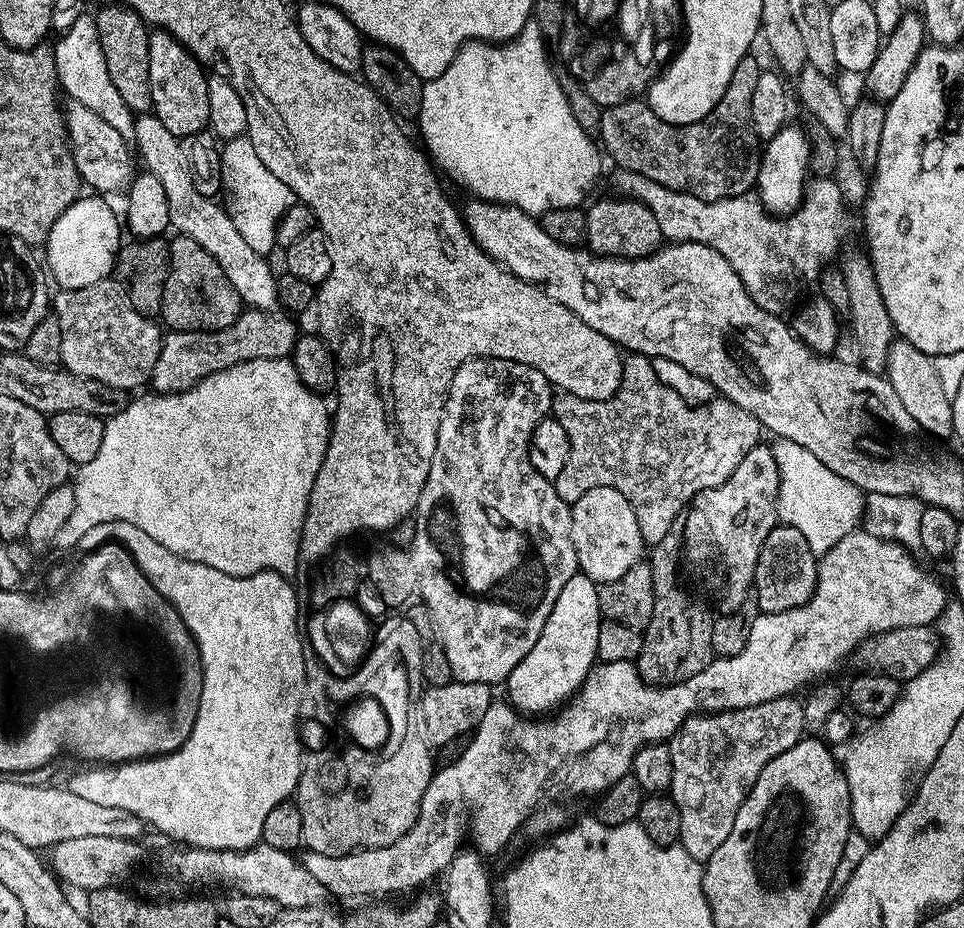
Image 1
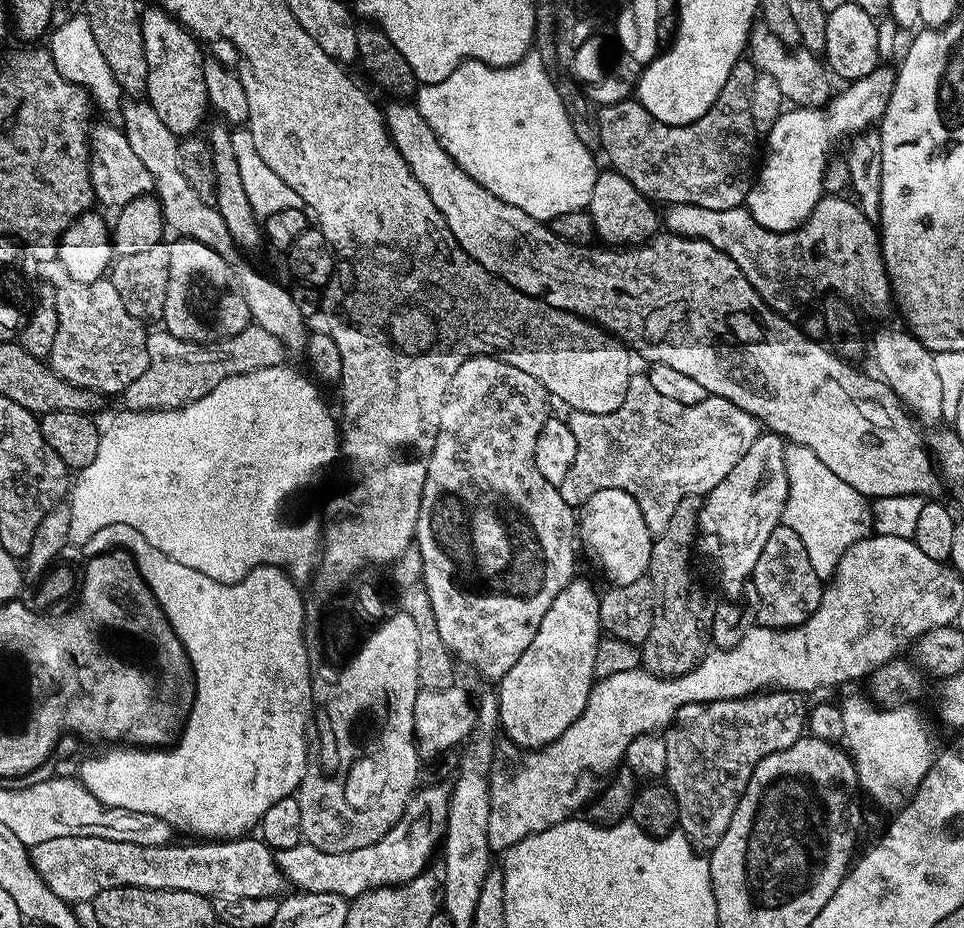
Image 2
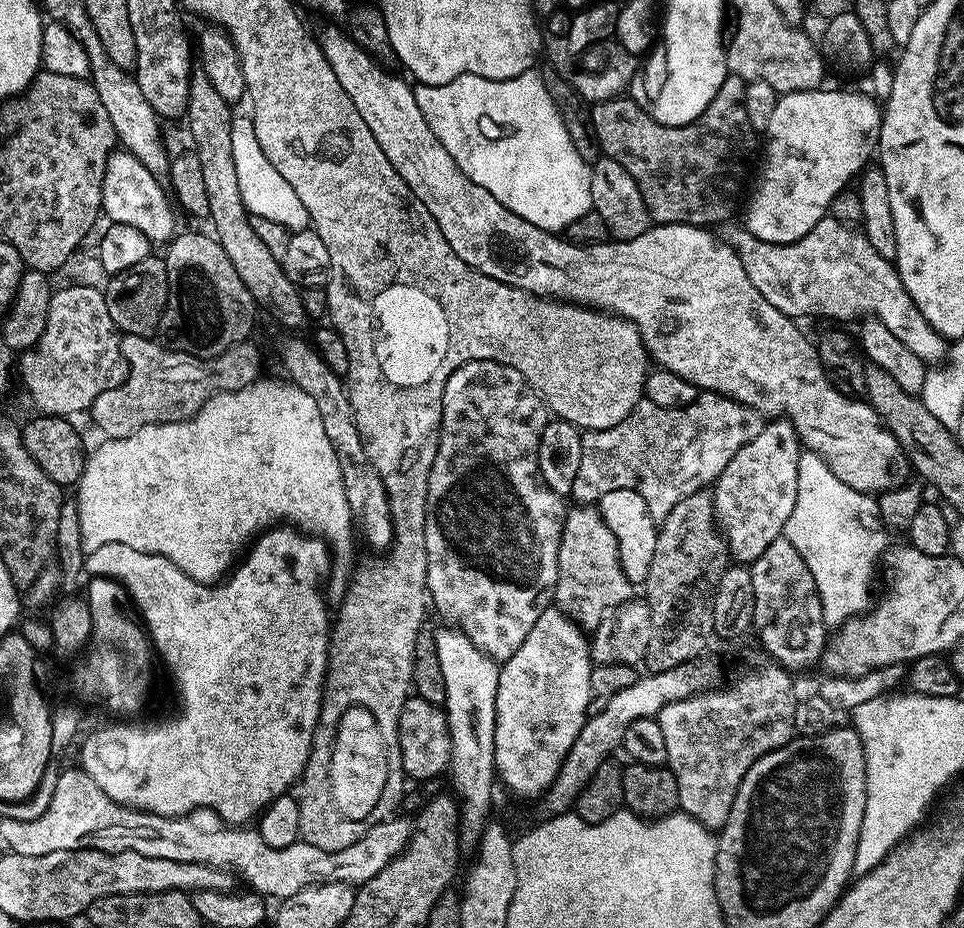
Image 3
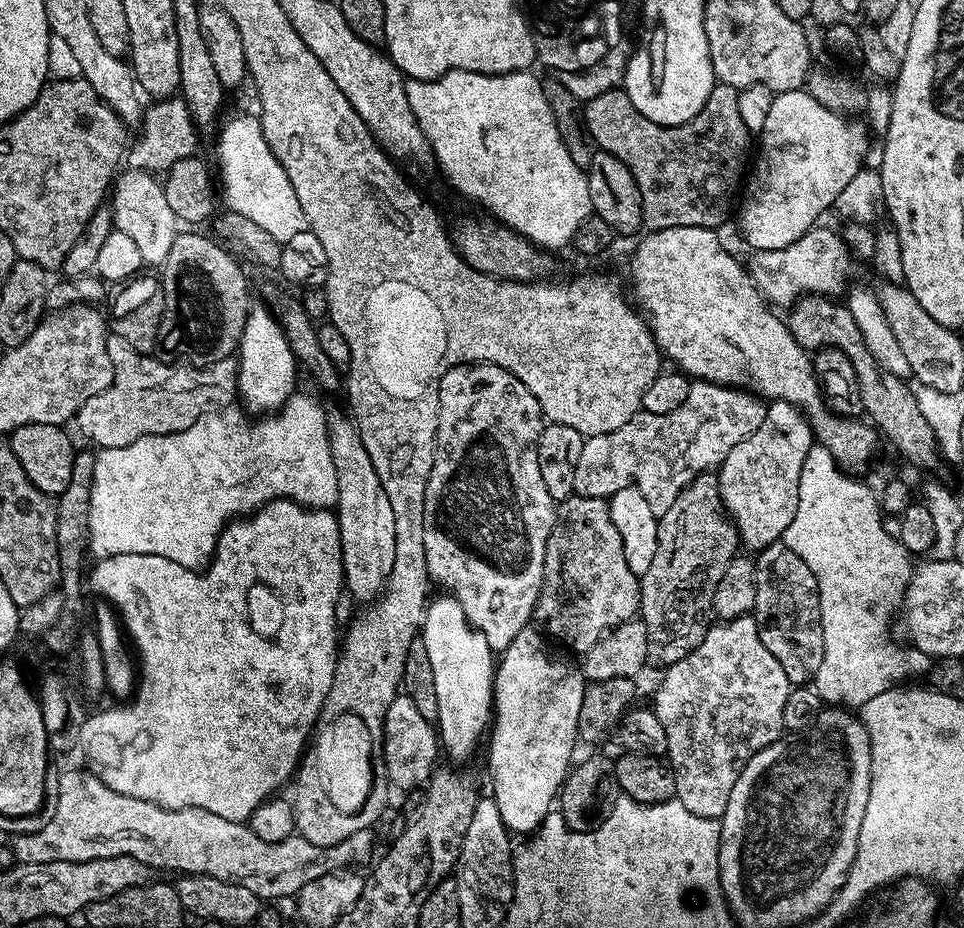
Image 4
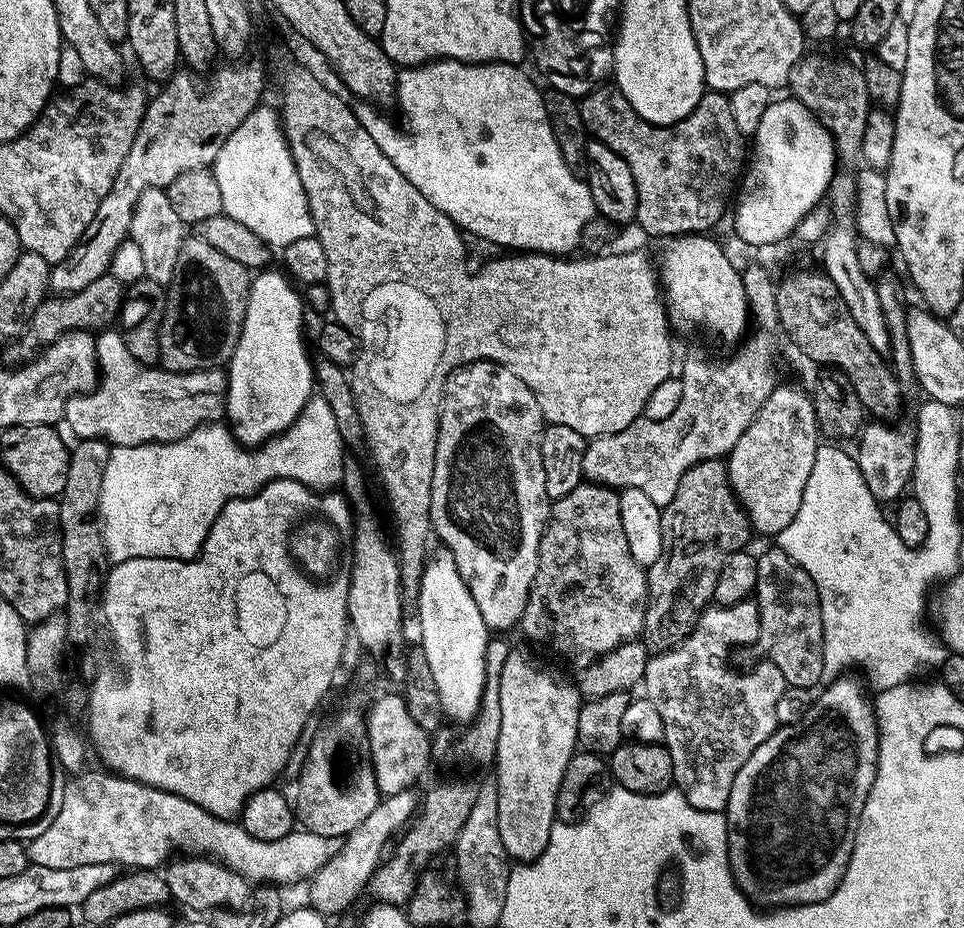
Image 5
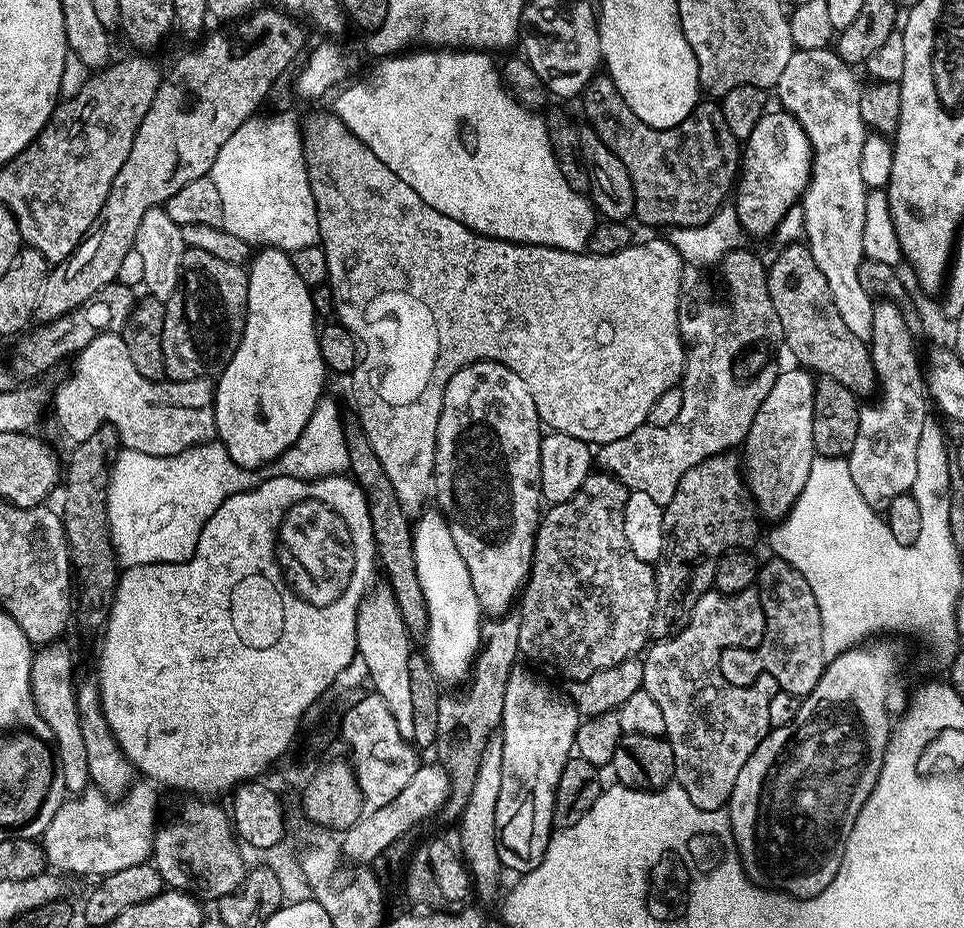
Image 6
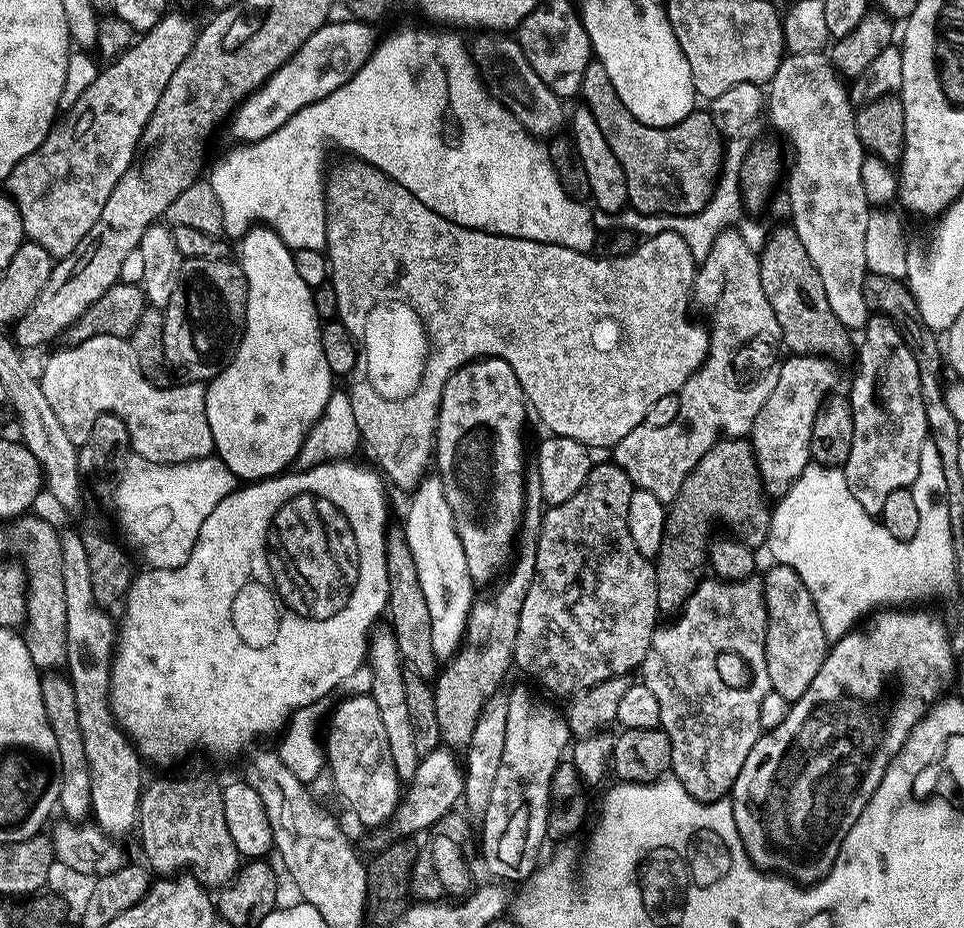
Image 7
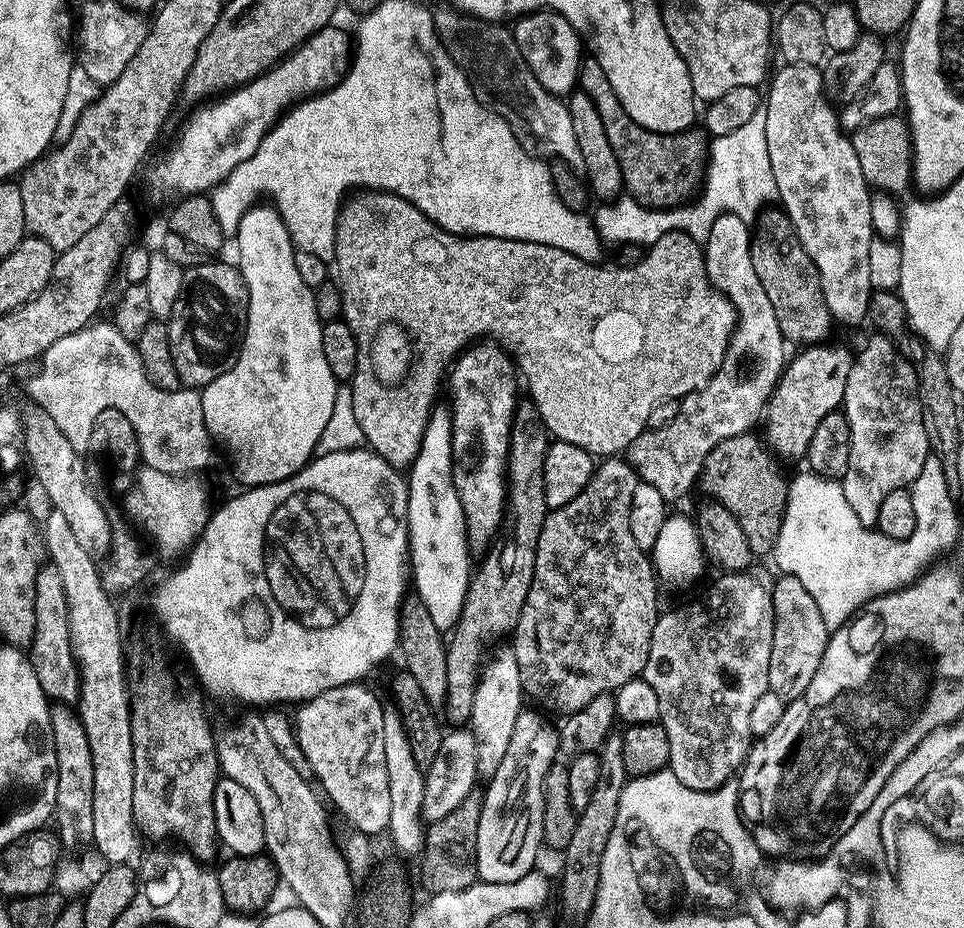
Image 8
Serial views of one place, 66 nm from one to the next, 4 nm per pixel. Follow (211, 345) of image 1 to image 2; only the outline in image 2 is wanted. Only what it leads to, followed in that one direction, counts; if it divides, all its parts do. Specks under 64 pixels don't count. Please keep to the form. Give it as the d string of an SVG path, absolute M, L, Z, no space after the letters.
M254 322L249 323L242 334L234 334L228 340L217 340L214 344L179 340L163 330L149 331L146 339L146 370L142 370L142 378L134 378L134 382L130 382L130 386L122 393L128 412L161 412L184 408L190 402L210 394L210 390L214 390L214 386L226 378L246 374L250 370L262 370L266 366L278 366L286 360L284 343Z

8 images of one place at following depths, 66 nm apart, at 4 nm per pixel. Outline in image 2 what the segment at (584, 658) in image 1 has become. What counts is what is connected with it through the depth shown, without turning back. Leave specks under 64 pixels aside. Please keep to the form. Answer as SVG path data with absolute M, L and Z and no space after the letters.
M574 578L550 602L538 634L498 682L498 724L520 750L545 748L582 714L597 679L594 654L602 639L600 596L586 581Z

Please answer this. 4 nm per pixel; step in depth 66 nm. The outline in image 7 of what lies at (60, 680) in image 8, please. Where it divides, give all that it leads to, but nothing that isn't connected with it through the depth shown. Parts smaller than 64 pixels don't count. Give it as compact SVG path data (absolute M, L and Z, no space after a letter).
M25 514L7 525L8 537L4 544L20 556L26 577L26 627L22 635L30 650L30 658L37 669L48 670L65 659L68 642L66 622L66 590L62 578L62 546L60 532L48 520L37 514Z

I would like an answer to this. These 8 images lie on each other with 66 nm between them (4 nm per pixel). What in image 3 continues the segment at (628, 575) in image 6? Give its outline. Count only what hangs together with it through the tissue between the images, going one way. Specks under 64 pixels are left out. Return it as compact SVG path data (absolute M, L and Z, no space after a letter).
M572 506L565 511L564 529L558 546L558 570L560 577L556 580L555 599L561 609L567 610L581 625L595 626L600 617L622 602L633 599L634 585L628 581L620 565L620 555L614 534L610 534L610 526L600 517L599 507Z

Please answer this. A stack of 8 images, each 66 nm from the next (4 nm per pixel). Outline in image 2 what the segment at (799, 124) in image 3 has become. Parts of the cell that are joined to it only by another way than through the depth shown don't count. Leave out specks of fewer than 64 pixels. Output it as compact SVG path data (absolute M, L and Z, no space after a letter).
M879 66L872 73L860 80L853 80L847 85L845 92L837 91L832 99L822 108L789 107L774 122L774 126L766 133L768 140L768 157L763 157L758 168L758 182L753 183L746 201L748 213L762 226L771 232L792 232L800 228L810 218L814 206L818 206L821 196L825 195L823 174L828 161L833 155L832 147L836 140L843 136L855 137L856 133L871 129L884 117L886 106L890 102L890 94L894 94L894 82L897 69L892 66Z

